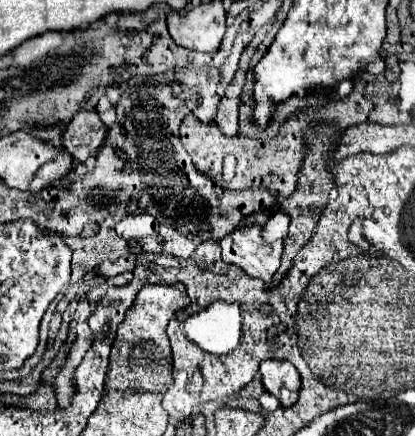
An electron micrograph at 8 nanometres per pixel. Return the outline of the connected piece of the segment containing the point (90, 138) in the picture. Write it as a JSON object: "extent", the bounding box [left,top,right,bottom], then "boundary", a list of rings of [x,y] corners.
{"extent":[62,112,108,164],"boundary":[[[78,112],[64,130],[62,146],[74,158],[74,162],[84,164],[90,154],[102,146],[108,128],[102,124],[100,116],[92,112]]]}

